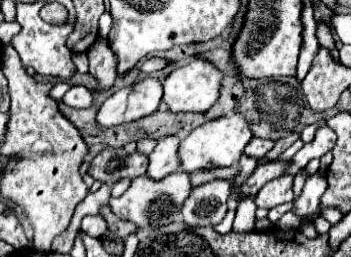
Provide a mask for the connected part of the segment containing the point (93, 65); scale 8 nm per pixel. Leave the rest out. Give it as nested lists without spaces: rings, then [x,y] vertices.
[[[100,38],[96,46],[88,50],[90,74],[98,78],[98,90],[108,90],[116,80],[116,56],[112,56],[112,48],[108,48],[108,38]]]

